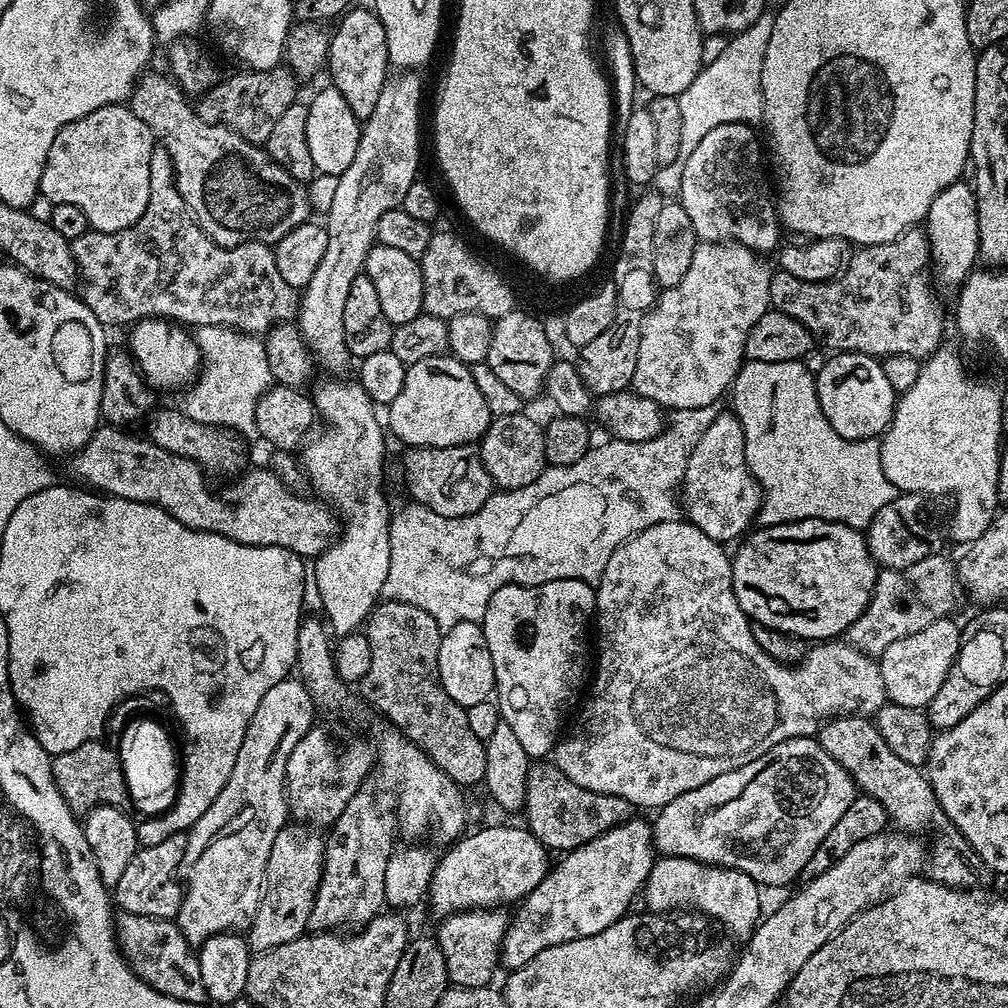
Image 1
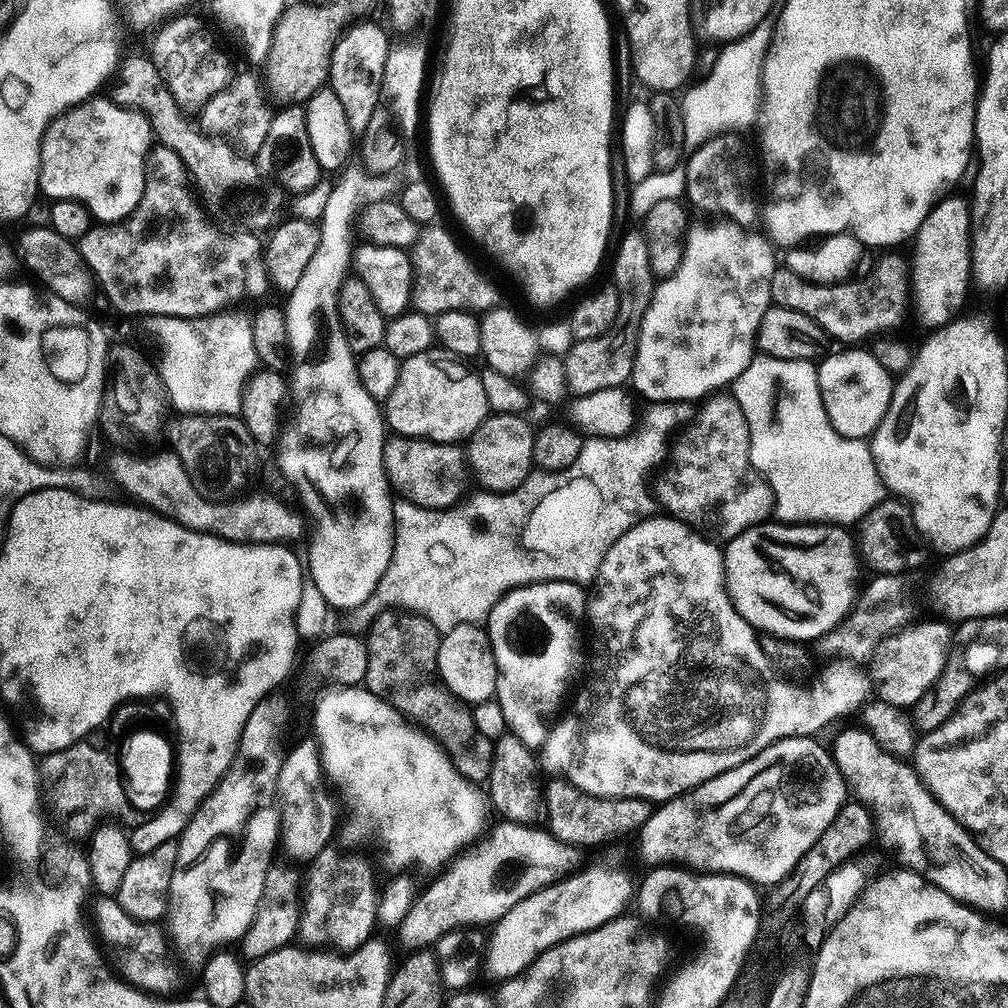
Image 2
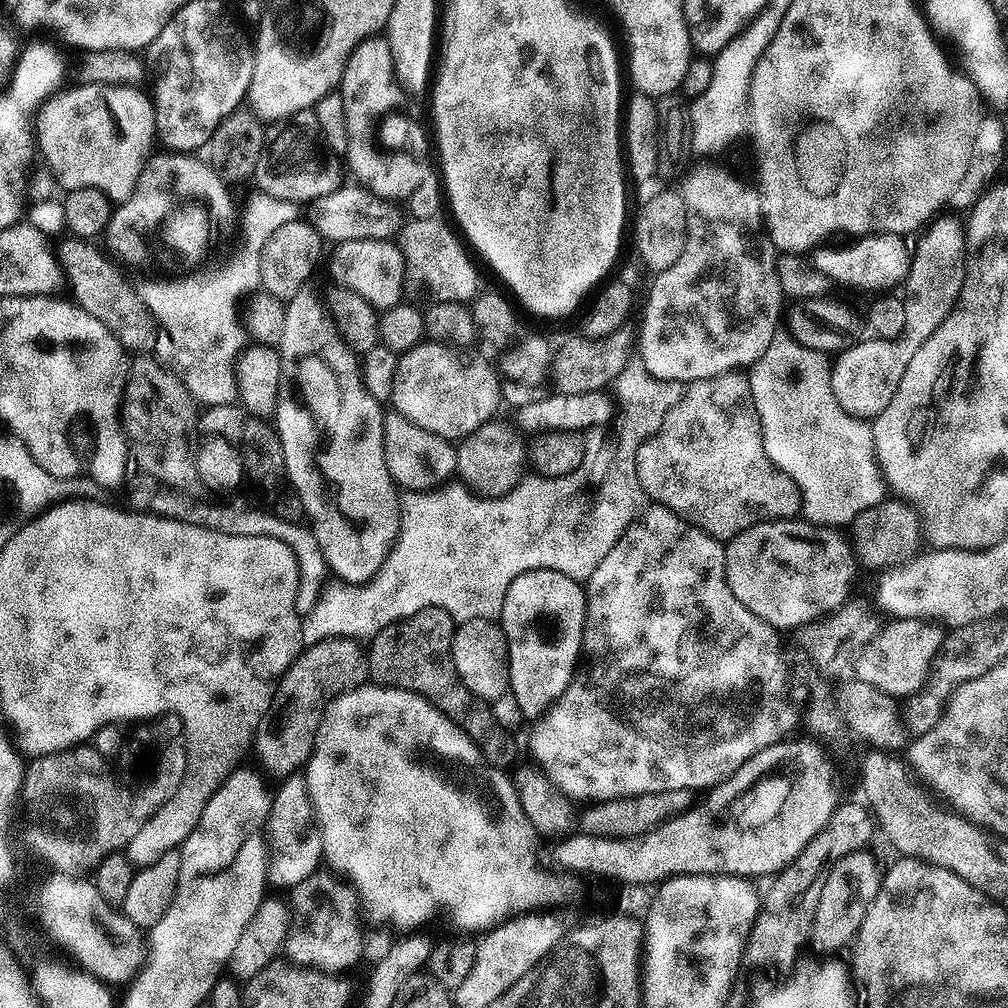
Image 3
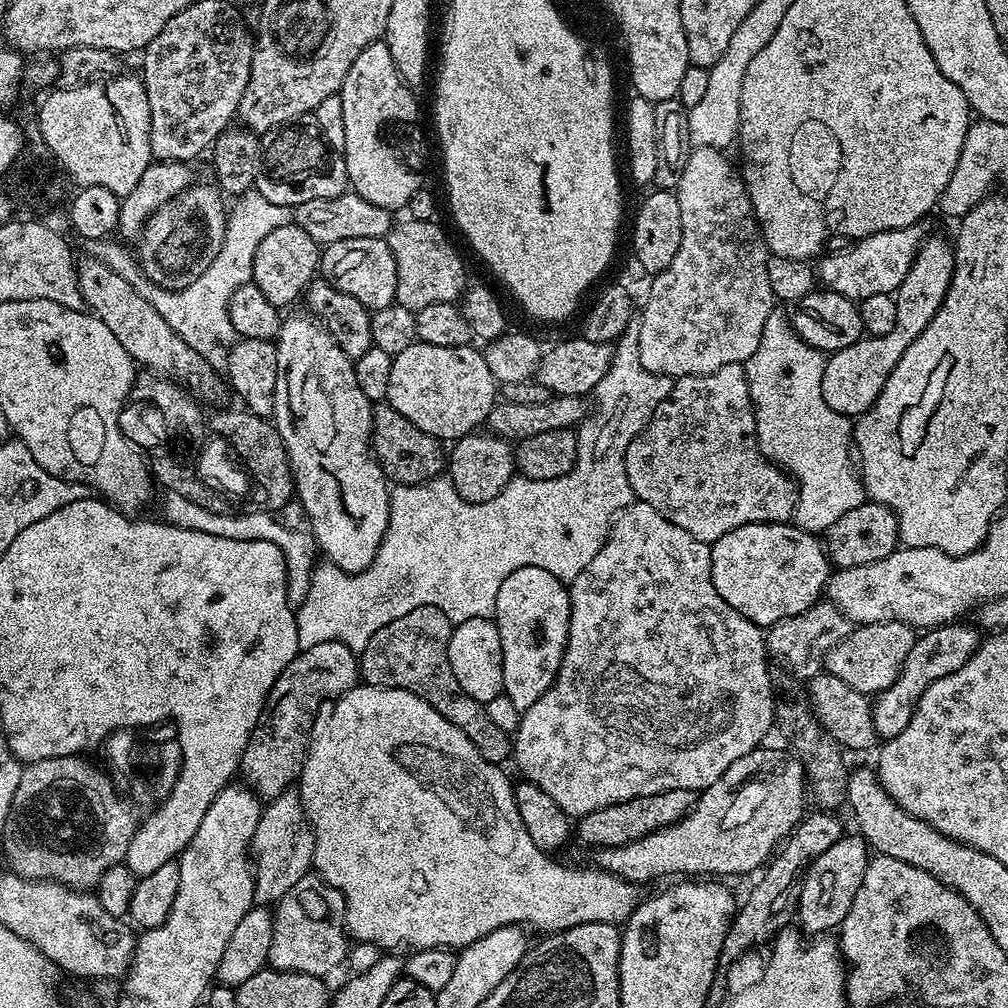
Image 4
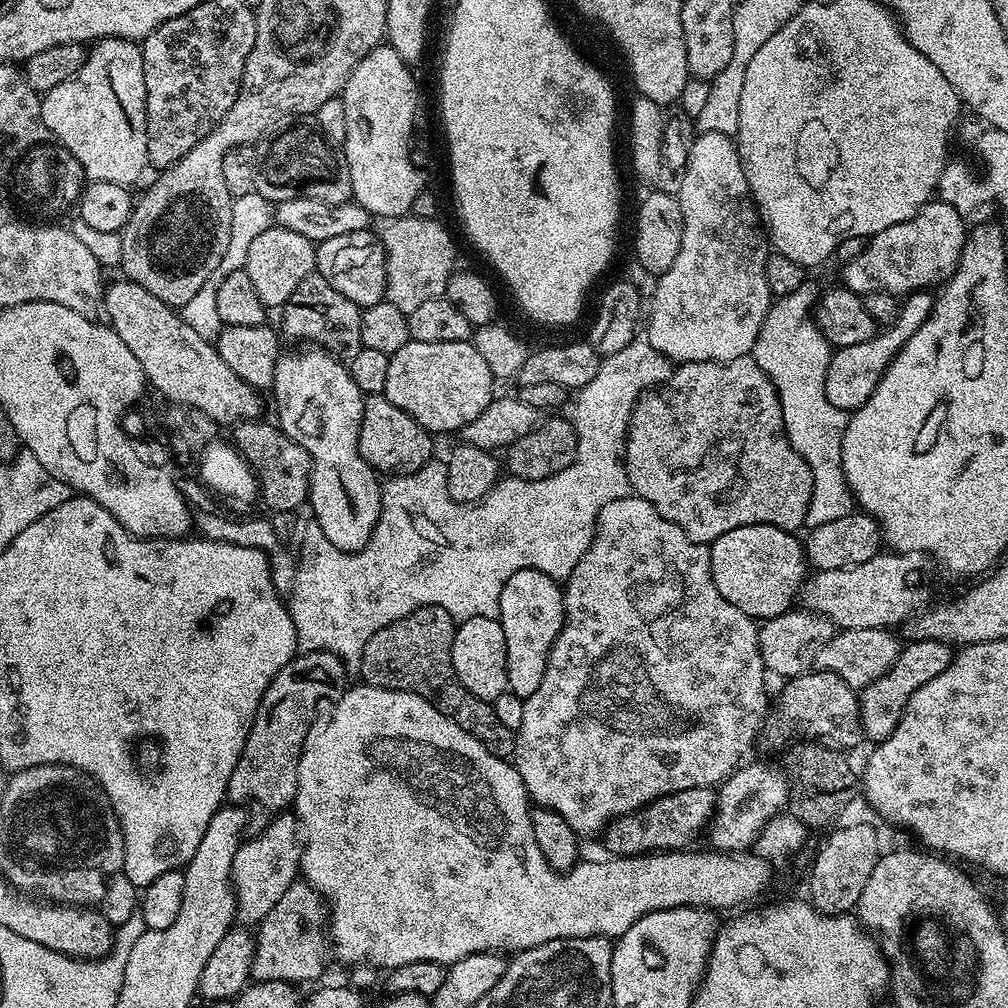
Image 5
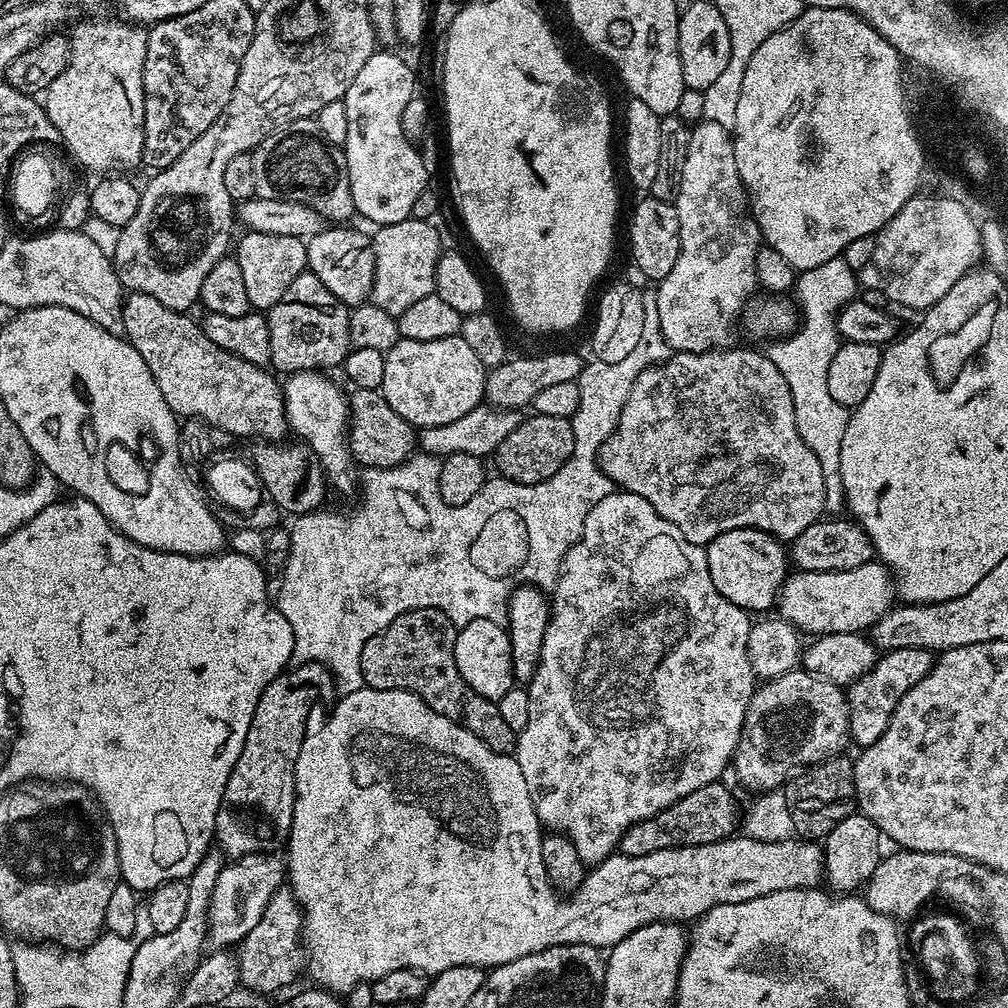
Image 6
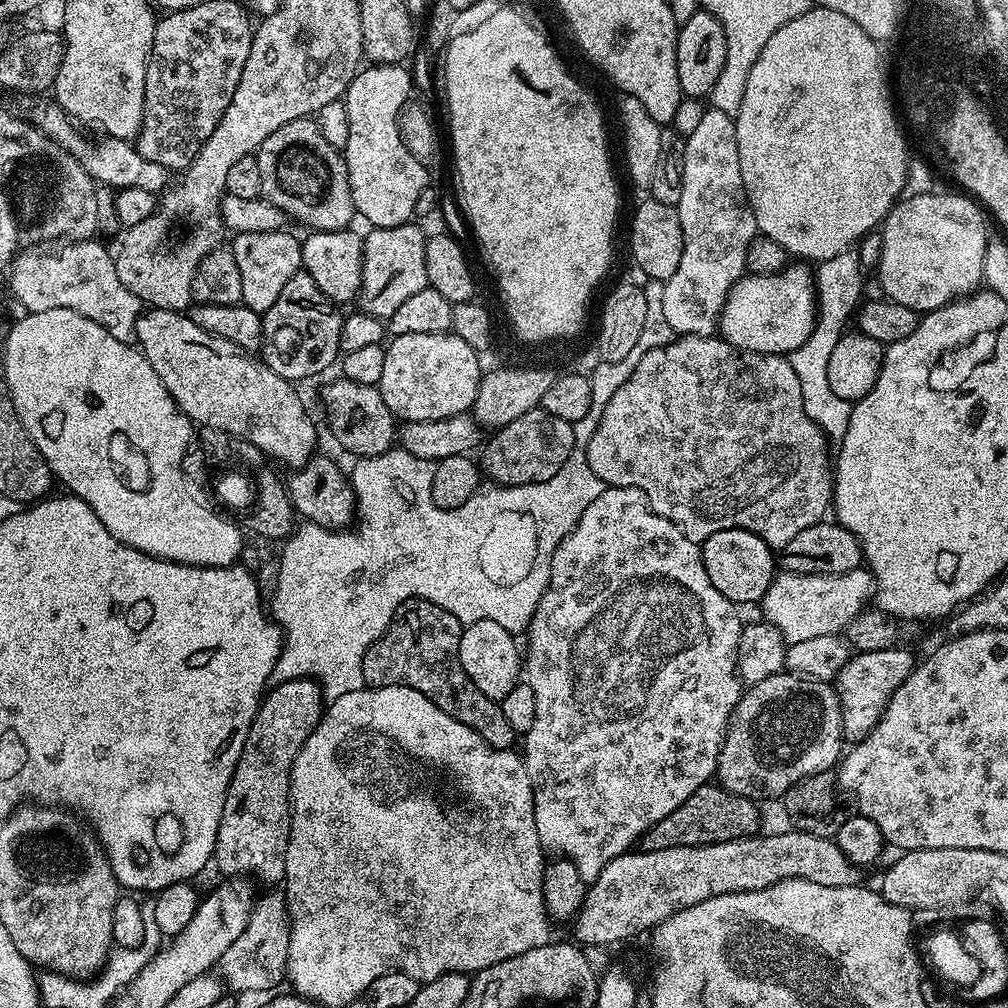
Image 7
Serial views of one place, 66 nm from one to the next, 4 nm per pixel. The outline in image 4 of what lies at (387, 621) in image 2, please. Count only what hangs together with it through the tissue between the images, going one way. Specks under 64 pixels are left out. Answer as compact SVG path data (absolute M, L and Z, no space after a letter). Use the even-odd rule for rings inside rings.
M418 606L418 610L394 618L394 622L382 626L382 630L367 641L363 652L359 653L360 676L363 683L376 688L397 688L422 698L431 708L438 710L438 714L458 726L458 730L474 742L478 754L482 754L486 762L503 765L503 760L513 755L513 737L490 719L487 707L481 701L470 698L470 694L458 686L458 678L454 678L454 670L450 670L448 657L453 627L452 619L438 610L438 606Z

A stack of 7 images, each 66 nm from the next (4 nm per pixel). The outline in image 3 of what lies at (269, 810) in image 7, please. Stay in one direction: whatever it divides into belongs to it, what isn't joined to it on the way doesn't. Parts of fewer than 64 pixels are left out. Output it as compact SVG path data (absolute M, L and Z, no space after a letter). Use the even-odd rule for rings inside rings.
M335 636L307 645L280 677L270 710L256 728L254 753L264 766L263 771L273 772L276 778L297 773L312 756L326 702L369 680L368 654L357 641Z

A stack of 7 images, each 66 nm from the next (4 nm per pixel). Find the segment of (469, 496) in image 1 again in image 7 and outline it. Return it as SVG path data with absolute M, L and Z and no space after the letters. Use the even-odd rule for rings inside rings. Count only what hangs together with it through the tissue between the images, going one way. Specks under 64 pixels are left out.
M343 378L332 380L324 388L324 408L328 411L328 424L332 427L332 436L348 452L353 452L353 457L377 456L388 452L398 440L398 420L392 415L390 406L382 398L379 387L362 382L350 382Z

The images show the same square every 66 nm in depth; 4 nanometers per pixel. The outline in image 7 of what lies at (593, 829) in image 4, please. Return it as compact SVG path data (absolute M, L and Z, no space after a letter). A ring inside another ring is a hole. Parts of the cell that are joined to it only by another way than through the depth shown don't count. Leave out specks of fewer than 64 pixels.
M719 783L704 784L678 810L666 814L662 822L654 822L638 841L639 851L668 850L670 847L694 847L699 844L716 844L754 836L760 832L757 801L728 792Z

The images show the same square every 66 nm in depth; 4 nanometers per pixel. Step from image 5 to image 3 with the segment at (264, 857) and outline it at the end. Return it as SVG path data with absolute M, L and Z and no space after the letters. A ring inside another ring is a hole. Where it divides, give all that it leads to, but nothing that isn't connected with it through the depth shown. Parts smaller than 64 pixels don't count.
M303 775L285 776L279 784L280 789L272 792L272 805L266 825L266 840L270 845L268 884L290 890L298 882L302 882L302 878L310 878L310 874L321 867L324 847Z

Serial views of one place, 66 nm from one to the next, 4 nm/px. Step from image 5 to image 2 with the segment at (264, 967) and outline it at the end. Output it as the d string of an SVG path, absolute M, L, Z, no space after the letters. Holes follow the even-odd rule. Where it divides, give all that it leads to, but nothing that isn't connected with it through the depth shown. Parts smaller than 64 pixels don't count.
M329 846L322 849L307 865L308 873L303 873L298 940L301 945L312 950L328 949L347 954L356 948L361 948L368 940L373 939L374 933L377 931L378 886L376 888L371 866L362 857L339 856L334 848Z

